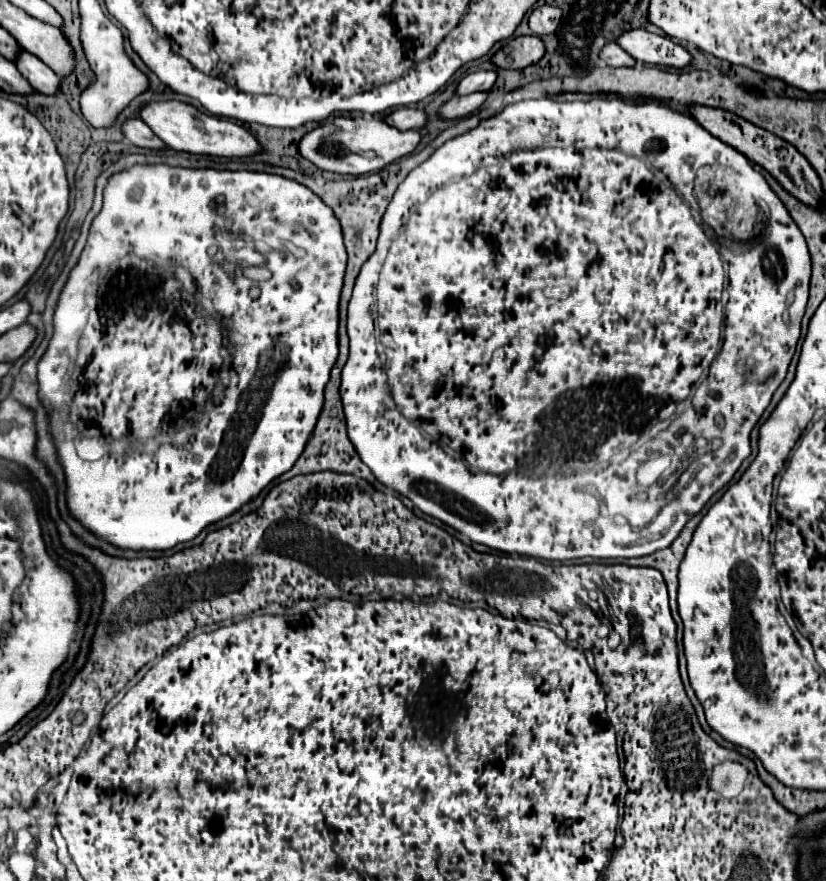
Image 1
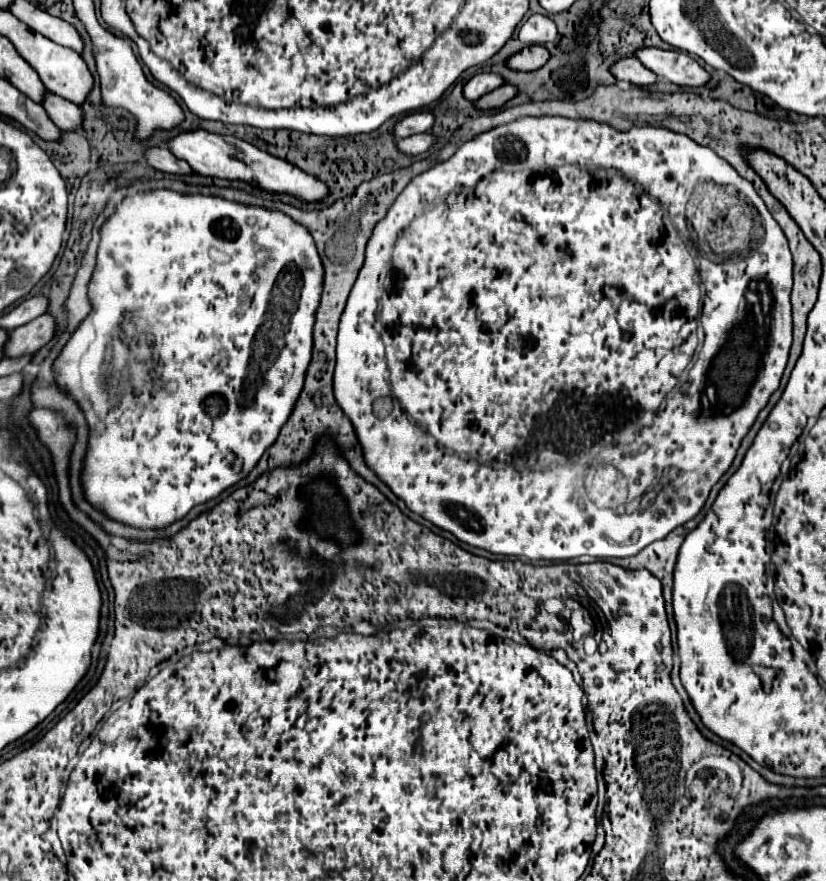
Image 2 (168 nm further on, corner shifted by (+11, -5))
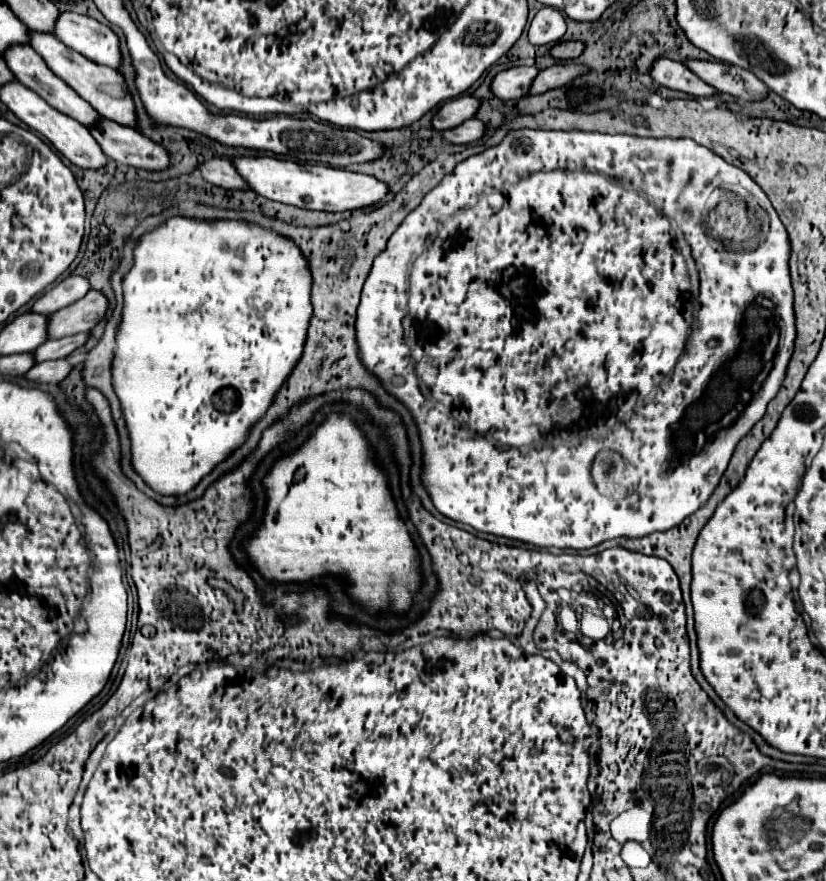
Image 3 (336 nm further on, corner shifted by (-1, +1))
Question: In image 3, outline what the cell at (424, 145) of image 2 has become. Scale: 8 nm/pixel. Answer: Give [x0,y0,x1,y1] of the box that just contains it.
[441,119,485,145]

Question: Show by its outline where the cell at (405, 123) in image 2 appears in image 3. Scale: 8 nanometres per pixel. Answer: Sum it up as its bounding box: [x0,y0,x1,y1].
[431,95,479,131]

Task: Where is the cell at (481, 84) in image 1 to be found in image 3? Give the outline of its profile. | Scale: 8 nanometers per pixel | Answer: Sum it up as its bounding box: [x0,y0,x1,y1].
[491,67,537,99]

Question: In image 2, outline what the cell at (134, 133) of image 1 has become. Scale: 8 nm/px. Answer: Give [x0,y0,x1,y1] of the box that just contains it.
[145,149,193,175]

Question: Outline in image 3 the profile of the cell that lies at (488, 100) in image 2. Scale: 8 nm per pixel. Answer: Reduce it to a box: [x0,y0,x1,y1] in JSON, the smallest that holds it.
[531,65,585,95]

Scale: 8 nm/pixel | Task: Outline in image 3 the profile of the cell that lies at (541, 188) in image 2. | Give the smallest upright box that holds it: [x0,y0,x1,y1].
[355,129,797,551]

